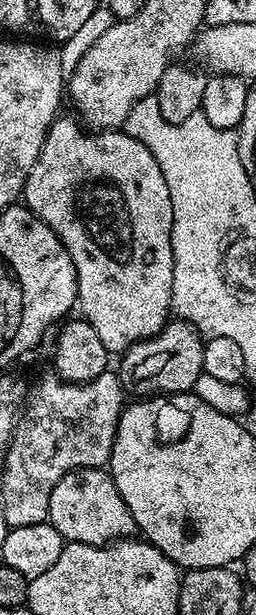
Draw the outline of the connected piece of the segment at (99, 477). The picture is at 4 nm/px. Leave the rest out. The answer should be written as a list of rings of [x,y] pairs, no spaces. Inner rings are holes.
[[[107,468],[75,469],[58,479],[54,491],[50,491],[47,524],[54,526],[65,542],[81,541],[87,545],[107,546],[137,532],[130,507],[126,507]]]

